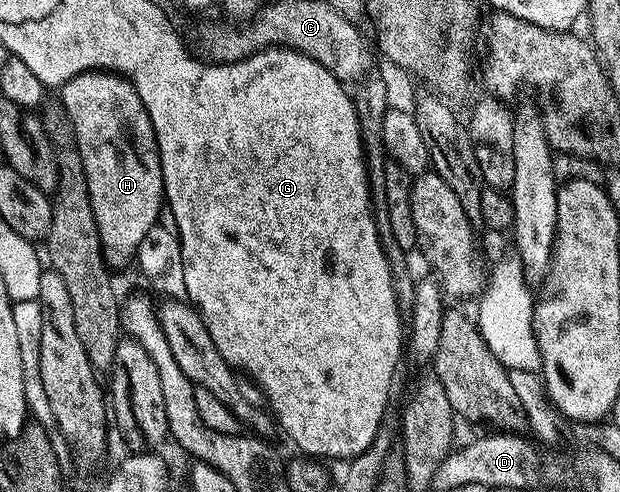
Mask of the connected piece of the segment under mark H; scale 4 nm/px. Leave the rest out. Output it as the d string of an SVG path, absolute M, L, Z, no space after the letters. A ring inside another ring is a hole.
M108 70L84 72L61 85L59 95L59 103L65 107L75 126L75 142L79 142L79 158L83 158L83 174L87 174L87 194L91 194L91 210L101 235L105 263L110 269L117 270L136 257L143 234L157 225L163 209L165 187L157 135L143 106L143 98L139 98L135 86L125 76Z

